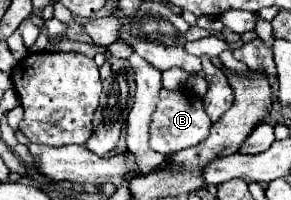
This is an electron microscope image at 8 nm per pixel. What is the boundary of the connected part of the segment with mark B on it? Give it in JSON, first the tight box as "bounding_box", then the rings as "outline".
{"bounding_box":[150,88,212,156],"outline":[[[182,88],[178,90],[160,90],[160,98],[158,98],[158,106],[152,114],[152,122],[150,122],[150,146],[152,150],[168,156],[174,152],[180,152],[184,148],[190,148],[194,144],[200,144],[208,132],[210,132],[212,122],[208,120],[204,106],[202,106],[202,98],[188,92],[184,94]]]}

